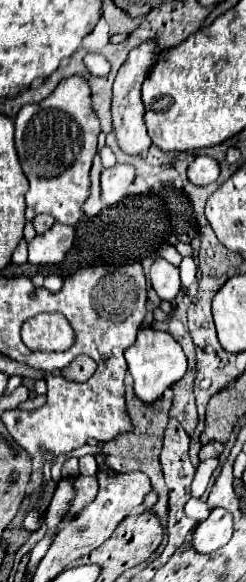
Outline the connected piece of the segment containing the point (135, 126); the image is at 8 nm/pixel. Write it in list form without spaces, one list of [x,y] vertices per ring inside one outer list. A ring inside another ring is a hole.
[[[148,40],[148,42],[140,44],[138,48],[134,48],[128,54],[126,62],[120,66],[118,76],[114,80],[114,100],[112,100],[114,132],[116,132],[120,148],[126,154],[132,154],[132,156],[142,154],[150,144],[150,136],[148,136],[148,130],[146,130],[146,124],[144,124],[144,104],[140,100],[140,88],[142,88],[142,82],[148,78],[148,72],[152,70],[152,66],[156,62],[156,56],[158,56],[156,40]]]

